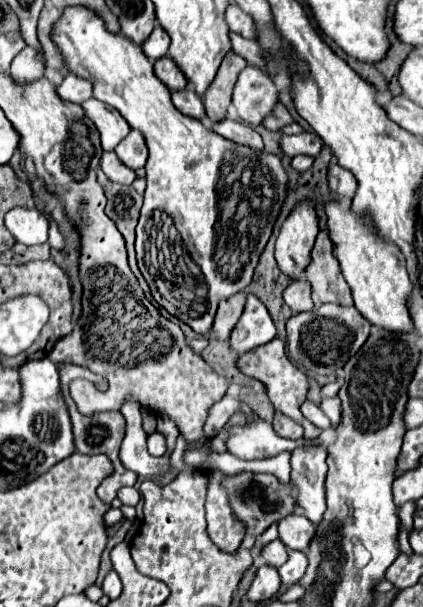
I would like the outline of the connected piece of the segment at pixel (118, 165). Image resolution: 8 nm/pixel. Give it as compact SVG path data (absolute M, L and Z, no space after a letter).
M104 152L102 154L102 160L100 160L100 166L104 170L104 174L112 180L112 182L118 182L118 184L132 184L132 180L136 178L134 170L130 170L128 166L124 166L114 152Z

